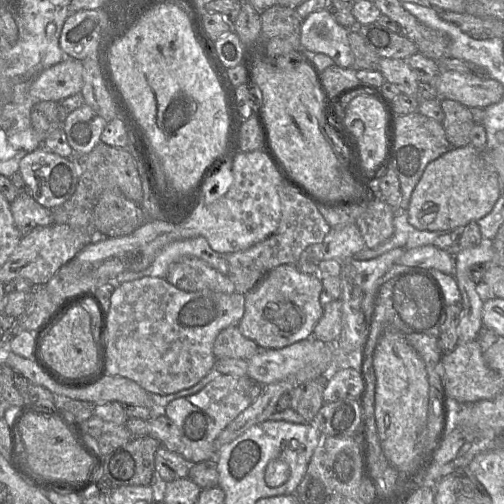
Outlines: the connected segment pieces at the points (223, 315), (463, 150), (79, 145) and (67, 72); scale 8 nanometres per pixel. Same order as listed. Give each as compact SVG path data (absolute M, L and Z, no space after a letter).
M148 276L120 283L111 295L107 311L107 374L133 380L148 393L158 395L173 394L190 388L214 368L216 358L213 345L217 335L227 327L238 325L244 311L245 295L237 292L186 292L176 288L165 278Z
M472 145L451 148L426 167L410 199L407 209L408 221L418 230L452 231L489 214L501 195L498 174L493 165L486 161L484 152Z
M83 104L66 117L62 129L74 151L74 159L85 156L101 142L106 125L107 121L87 104Z
M73 58L44 70L30 86L30 94L39 101L56 101L81 93L84 62Z

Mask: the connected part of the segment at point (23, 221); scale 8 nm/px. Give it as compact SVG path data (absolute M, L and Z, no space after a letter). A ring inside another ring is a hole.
M30 193L19 194L10 203L10 208L15 225L22 235L29 233L37 226L47 226L54 223L51 209L40 205Z

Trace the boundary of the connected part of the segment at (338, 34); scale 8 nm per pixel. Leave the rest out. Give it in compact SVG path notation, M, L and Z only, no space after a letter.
M327 9L316 11L302 21L301 45L306 52L328 55L334 65L351 68L354 56L349 44L349 32Z

